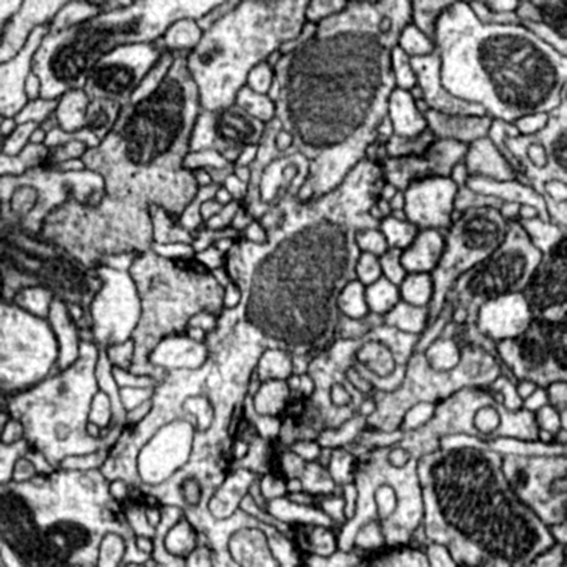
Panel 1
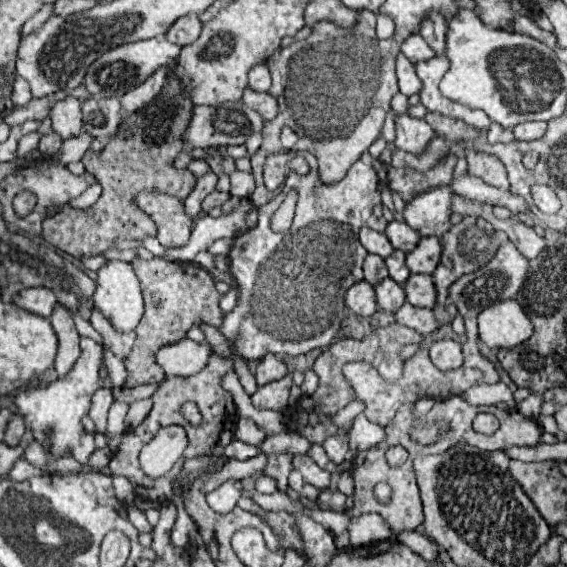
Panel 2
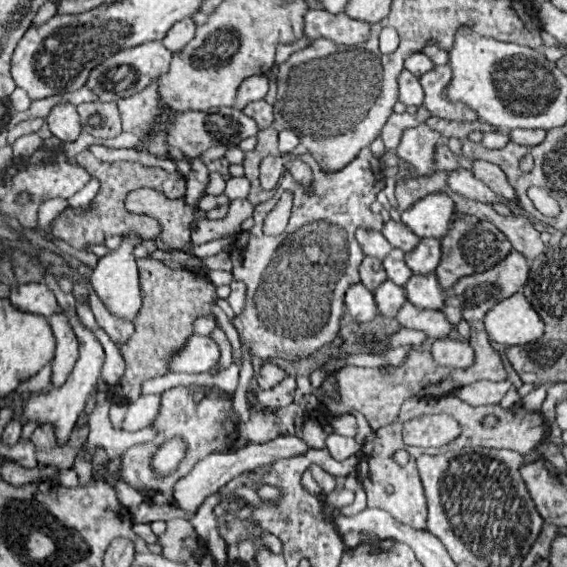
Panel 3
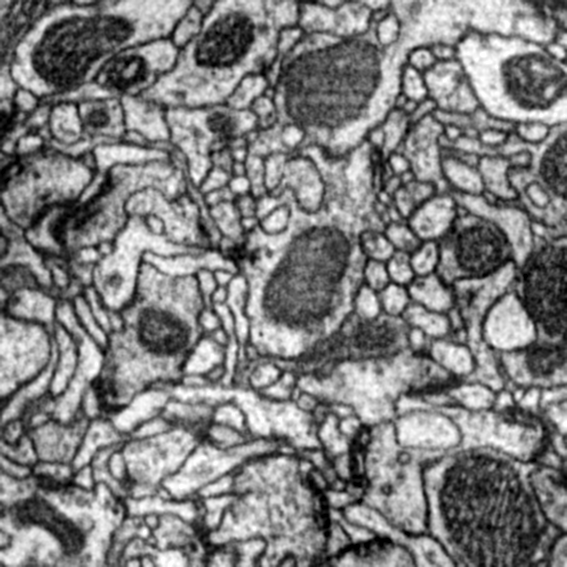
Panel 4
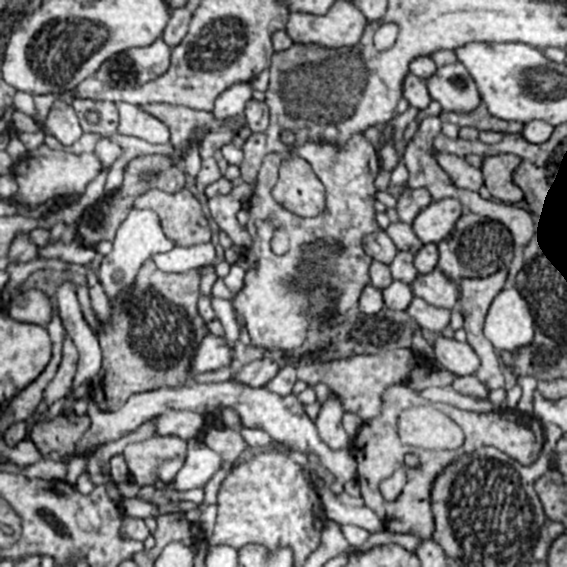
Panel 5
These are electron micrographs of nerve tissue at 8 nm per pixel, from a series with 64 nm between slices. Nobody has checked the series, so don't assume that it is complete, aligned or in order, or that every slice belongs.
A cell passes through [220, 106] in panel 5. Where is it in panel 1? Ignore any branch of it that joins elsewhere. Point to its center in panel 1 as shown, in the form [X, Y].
[260, 79]

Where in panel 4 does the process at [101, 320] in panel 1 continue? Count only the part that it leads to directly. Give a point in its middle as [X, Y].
[116, 277]

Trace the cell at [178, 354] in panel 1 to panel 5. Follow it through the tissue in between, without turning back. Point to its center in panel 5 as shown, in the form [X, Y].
[213, 355]

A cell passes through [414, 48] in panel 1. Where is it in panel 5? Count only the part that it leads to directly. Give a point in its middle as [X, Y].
[424, 67]

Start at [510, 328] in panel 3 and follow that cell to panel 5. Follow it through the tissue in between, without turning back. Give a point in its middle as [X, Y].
[509, 325]

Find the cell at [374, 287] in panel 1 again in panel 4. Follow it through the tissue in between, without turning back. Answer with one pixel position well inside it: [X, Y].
[395, 298]

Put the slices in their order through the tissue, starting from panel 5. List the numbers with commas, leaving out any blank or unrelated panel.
5, 4, 3, 2, 1

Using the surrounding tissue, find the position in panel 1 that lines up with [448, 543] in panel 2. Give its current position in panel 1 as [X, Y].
[449, 546]

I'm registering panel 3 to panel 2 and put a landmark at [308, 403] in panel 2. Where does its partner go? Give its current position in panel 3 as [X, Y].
[311, 407]

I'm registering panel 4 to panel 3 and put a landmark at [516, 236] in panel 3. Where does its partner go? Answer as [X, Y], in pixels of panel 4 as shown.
[512, 235]

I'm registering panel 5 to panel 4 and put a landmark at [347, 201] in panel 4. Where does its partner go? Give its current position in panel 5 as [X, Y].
[348, 204]

